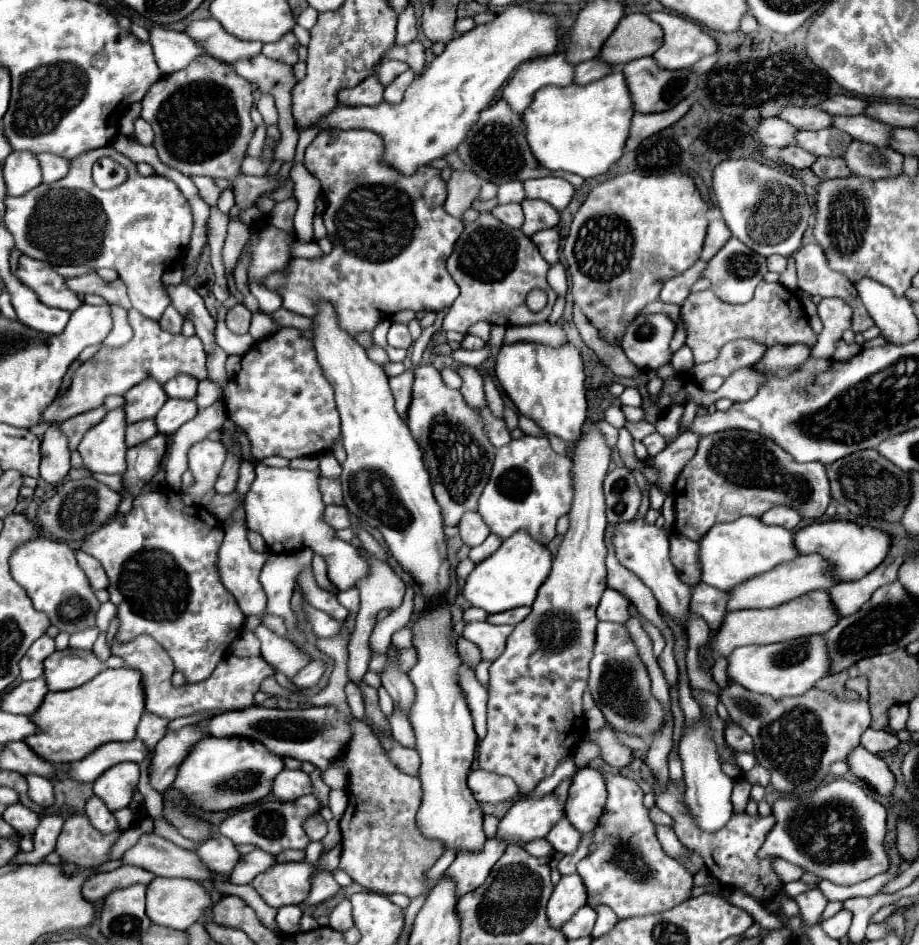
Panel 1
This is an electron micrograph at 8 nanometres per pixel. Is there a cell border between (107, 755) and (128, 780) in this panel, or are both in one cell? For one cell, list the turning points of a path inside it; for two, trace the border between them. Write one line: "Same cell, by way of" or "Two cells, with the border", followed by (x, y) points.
Two cells, with the border (93, 783), (104, 772), (106, 772), (108, 768), (112, 768), (112, 766), (115, 766), (116, 764), (121, 764), (122, 762), (137, 762), (140, 765)

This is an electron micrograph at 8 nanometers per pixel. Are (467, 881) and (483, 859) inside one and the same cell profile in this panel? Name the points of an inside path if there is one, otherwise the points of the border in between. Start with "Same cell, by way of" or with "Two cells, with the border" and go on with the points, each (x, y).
Same cell, by way of (469, 868)

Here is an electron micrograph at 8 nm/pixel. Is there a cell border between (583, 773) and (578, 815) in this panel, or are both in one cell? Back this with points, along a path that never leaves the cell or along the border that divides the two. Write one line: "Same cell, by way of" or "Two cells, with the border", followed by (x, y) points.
Same cell, by way of (593, 787)

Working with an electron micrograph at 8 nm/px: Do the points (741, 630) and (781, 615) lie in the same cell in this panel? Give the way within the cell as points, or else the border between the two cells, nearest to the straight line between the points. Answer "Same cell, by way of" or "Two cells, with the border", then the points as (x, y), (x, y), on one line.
Same cell, by way of (762, 622)

